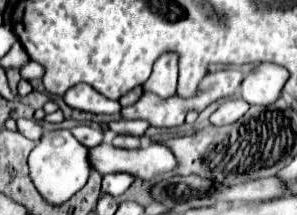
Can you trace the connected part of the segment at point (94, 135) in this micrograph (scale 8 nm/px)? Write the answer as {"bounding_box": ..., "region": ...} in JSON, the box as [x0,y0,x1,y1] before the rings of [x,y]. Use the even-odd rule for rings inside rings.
{"bounding_box":[71,126,105,148],"region":[[[77,126],[77,128],[71,128],[71,134],[87,148],[95,148],[97,144],[103,142],[105,138],[105,132],[103,128],[93,128],[93,126]]]}

